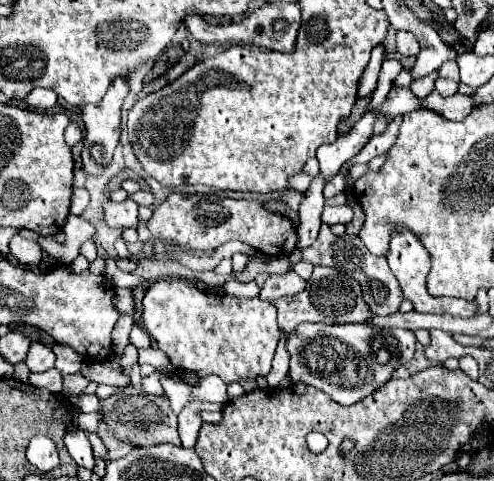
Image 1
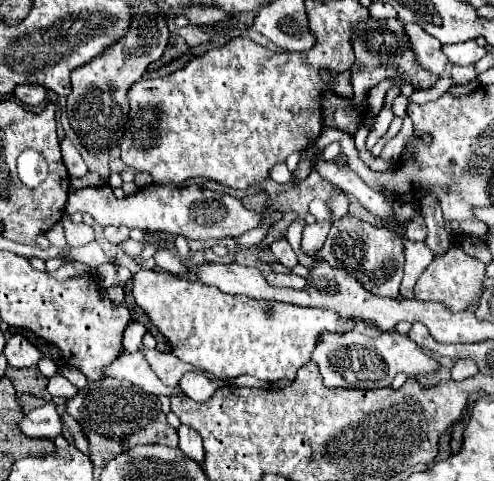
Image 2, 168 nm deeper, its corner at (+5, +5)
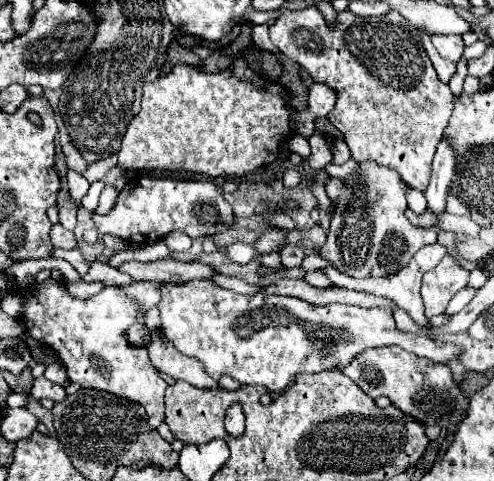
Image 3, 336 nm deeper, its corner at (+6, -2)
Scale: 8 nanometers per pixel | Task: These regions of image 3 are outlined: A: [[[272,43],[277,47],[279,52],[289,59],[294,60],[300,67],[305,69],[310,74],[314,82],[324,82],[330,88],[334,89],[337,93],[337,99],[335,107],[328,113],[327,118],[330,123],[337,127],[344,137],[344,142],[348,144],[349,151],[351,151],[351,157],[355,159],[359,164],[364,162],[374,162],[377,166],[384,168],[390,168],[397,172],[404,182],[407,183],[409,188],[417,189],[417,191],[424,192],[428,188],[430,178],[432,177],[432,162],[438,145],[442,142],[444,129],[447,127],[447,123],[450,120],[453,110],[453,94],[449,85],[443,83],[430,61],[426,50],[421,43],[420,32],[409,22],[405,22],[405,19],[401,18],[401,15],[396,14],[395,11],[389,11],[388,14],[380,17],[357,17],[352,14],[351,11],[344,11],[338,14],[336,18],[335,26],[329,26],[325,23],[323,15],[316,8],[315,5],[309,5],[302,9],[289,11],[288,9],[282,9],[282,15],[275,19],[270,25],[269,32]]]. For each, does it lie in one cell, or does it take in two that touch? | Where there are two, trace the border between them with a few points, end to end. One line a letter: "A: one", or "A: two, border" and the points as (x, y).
A: one

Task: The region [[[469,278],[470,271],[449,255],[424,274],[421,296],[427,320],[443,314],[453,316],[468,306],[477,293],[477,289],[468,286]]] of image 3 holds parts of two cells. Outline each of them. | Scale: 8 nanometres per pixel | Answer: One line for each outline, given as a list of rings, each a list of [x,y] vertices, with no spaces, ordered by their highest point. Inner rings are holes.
[[[445,256],[434,269],[423,275],[421,296],[427,320],[445,314],[450,300],[468,286],[470,271],[454,256]]]
[[[470,286],[463,287],[463,289],[450,300],[450,303],[448,304],[447,311],[445,311],[445,314],[453,316],[453,314],[459,313],[459,311],[462,311],[464,307],[468,306],[470,304],[470,301],[474,299],[474,296],[476,296],[477,289],[472,288]]]

